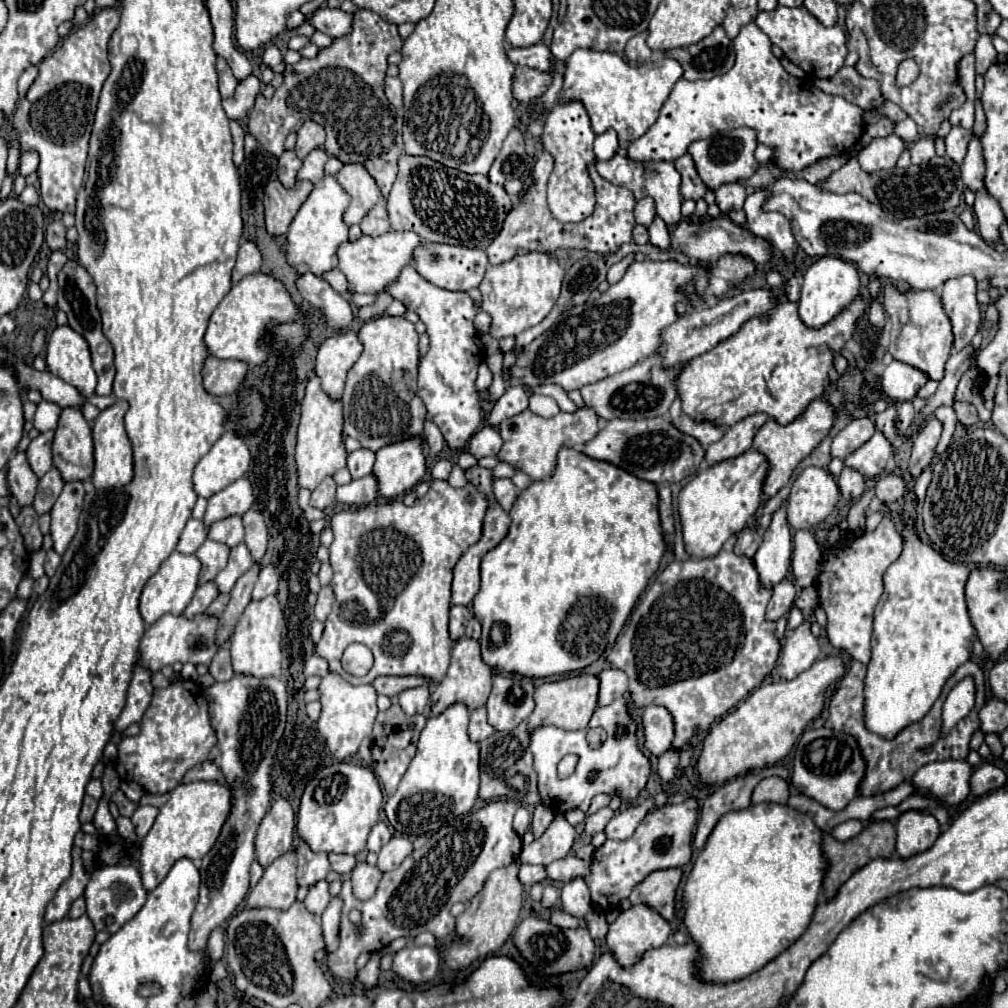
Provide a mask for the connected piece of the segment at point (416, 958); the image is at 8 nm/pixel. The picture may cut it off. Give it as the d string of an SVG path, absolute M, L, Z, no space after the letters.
M406 946L394 954L392 970L406 982L422 986L432 982L438 974L440 956L432 946Z

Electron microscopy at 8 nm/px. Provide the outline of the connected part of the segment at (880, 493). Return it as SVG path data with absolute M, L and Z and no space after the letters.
M884 474L884 478L878 480L876 496L882 502L892 504L892 502L900 500L904 494L906 494L906 482L904 482L902 476L898 476L898 474Z

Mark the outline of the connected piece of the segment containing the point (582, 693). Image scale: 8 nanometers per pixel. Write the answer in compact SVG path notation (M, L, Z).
M578 674L556 682L544 682L534 690L536 708L528 718L528 732L534 732L538 726L558 726L564 730L586 728L594 708L598 706L598 678L590 674Z

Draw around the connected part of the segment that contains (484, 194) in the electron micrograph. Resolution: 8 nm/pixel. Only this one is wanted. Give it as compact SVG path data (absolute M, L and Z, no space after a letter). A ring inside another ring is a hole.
M408 154L402 156L402 162L398 162L398 166L400 166L398 182L394 182L390 198L388 198L388 214L390 214L392 230L412 230L426 242L484 250L500 234L504 218L514 206L510 196L506 194L506 190L498 184L492 184L486 176L462 174L460 170L446 168L430 158L408 156Z

